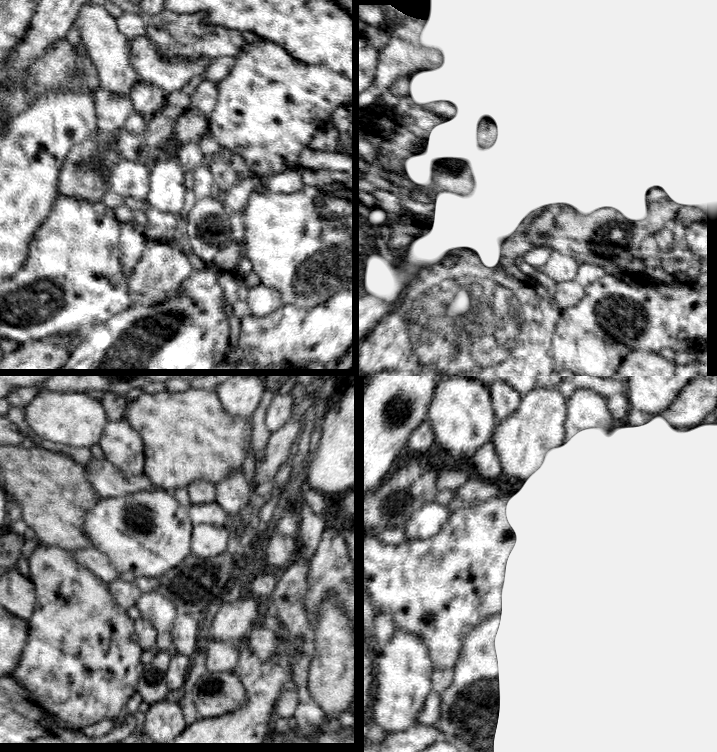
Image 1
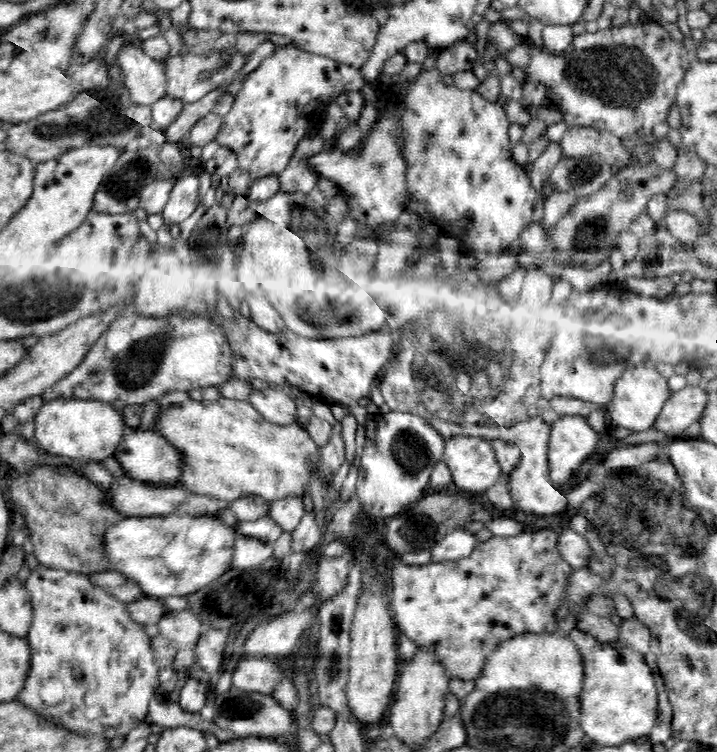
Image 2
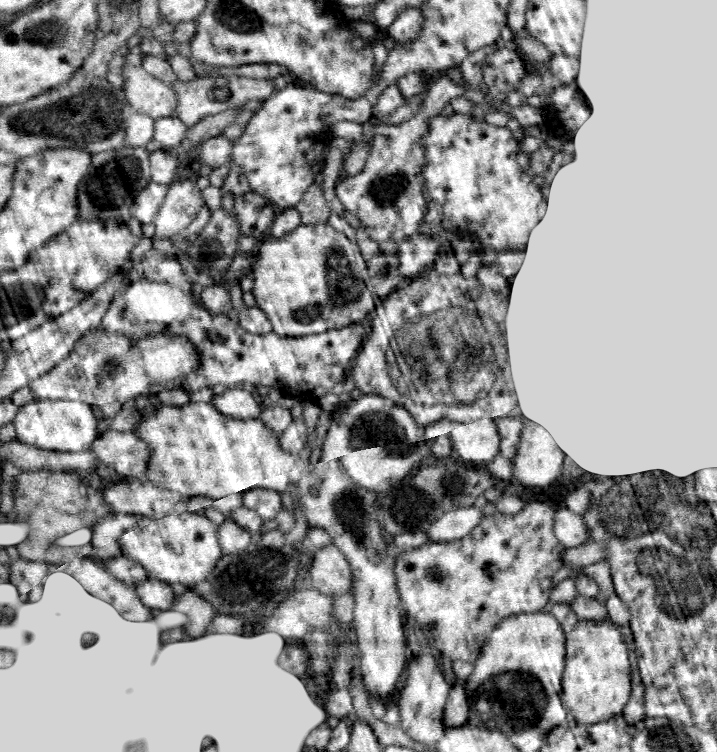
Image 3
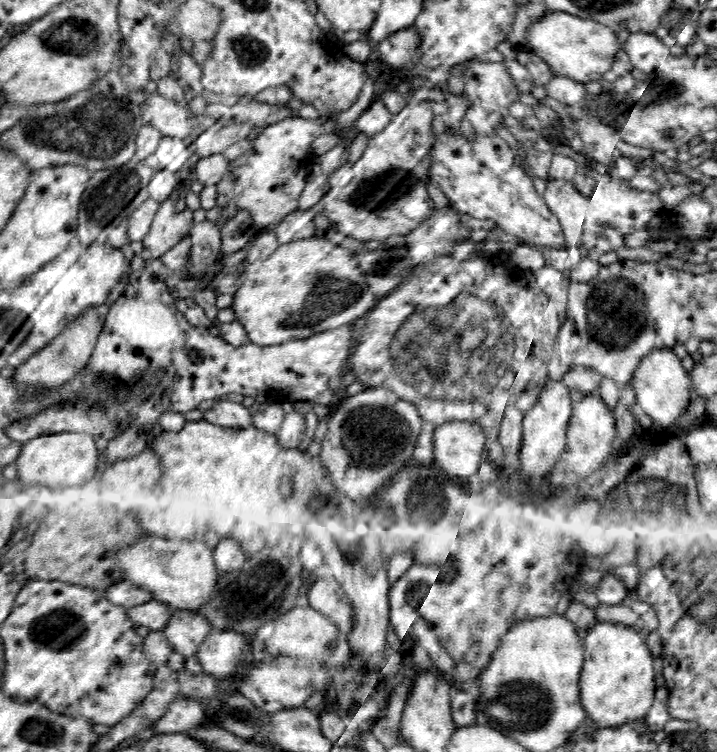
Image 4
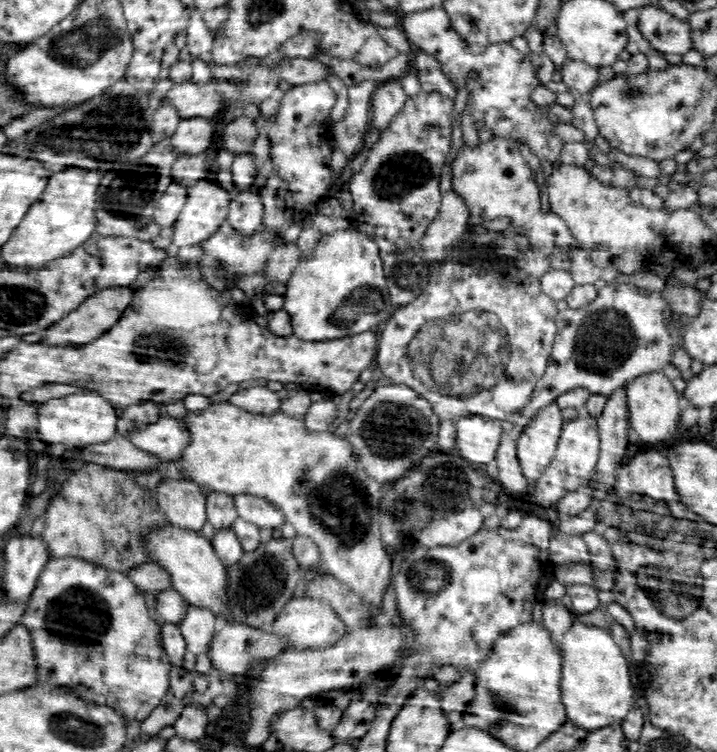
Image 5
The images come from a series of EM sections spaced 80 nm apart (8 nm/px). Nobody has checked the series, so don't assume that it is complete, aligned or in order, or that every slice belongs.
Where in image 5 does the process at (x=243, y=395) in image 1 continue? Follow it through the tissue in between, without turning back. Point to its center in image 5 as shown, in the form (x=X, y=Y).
(x=258, y=400)

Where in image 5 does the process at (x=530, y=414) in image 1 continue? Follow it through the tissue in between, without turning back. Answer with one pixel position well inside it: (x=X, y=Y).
(x=535, y=450)

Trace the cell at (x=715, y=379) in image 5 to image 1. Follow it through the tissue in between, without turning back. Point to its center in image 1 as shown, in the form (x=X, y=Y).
(x=700, y=398)

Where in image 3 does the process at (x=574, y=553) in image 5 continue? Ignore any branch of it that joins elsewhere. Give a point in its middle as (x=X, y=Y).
(x=571, y=530)

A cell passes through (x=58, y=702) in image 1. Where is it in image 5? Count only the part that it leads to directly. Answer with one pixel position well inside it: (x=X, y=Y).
(x=93, y=633)

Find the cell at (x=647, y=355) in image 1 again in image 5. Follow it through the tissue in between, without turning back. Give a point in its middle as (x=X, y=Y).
(x=654, y=404)

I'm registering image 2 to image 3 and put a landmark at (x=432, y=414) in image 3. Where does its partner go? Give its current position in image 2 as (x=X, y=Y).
(x=459, y=435)

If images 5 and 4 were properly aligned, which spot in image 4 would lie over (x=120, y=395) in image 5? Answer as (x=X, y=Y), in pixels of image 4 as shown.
(x=106, y=431)

